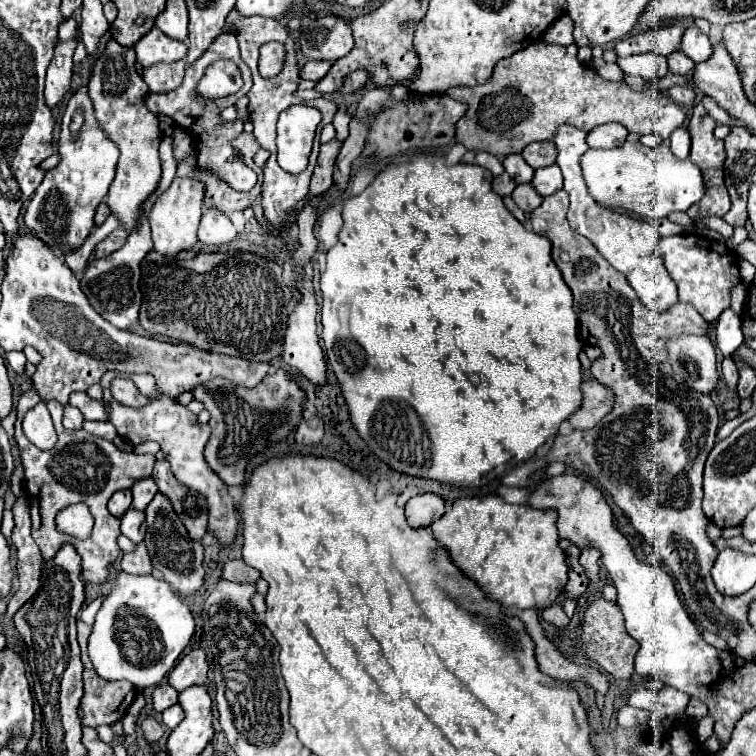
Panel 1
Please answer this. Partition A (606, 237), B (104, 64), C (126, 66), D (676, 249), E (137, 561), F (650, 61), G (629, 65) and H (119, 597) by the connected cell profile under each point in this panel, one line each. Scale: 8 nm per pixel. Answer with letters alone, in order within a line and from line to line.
A
B C
D
E
F G
H

